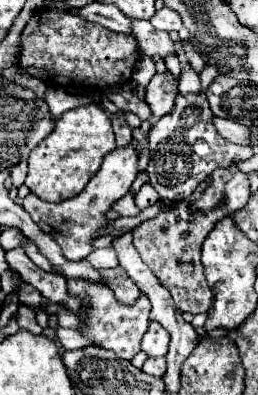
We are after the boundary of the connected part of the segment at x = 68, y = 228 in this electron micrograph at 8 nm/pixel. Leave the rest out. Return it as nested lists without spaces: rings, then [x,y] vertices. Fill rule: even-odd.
[[[127,144],[123,148],[115,148],[103,158],[101,170],[89,180],[85,190],[81,194],[77,194],[75,198],[61,200],[61,202],[45,202],[45,200],[37,198],[35,194],[29,194],[23,200],[23,208],[41,226],[41,230],[51,234],[61,244],[67,260],[79,262],[93,252],[91,242],[97,236],[97,230],[107,224],[105,212],[109,210],[111,202],[115,202],[115,198],[121,198],[131,190],[131,184],[139,172],[137,164],[139,164],[139,154],[133,144]]]

